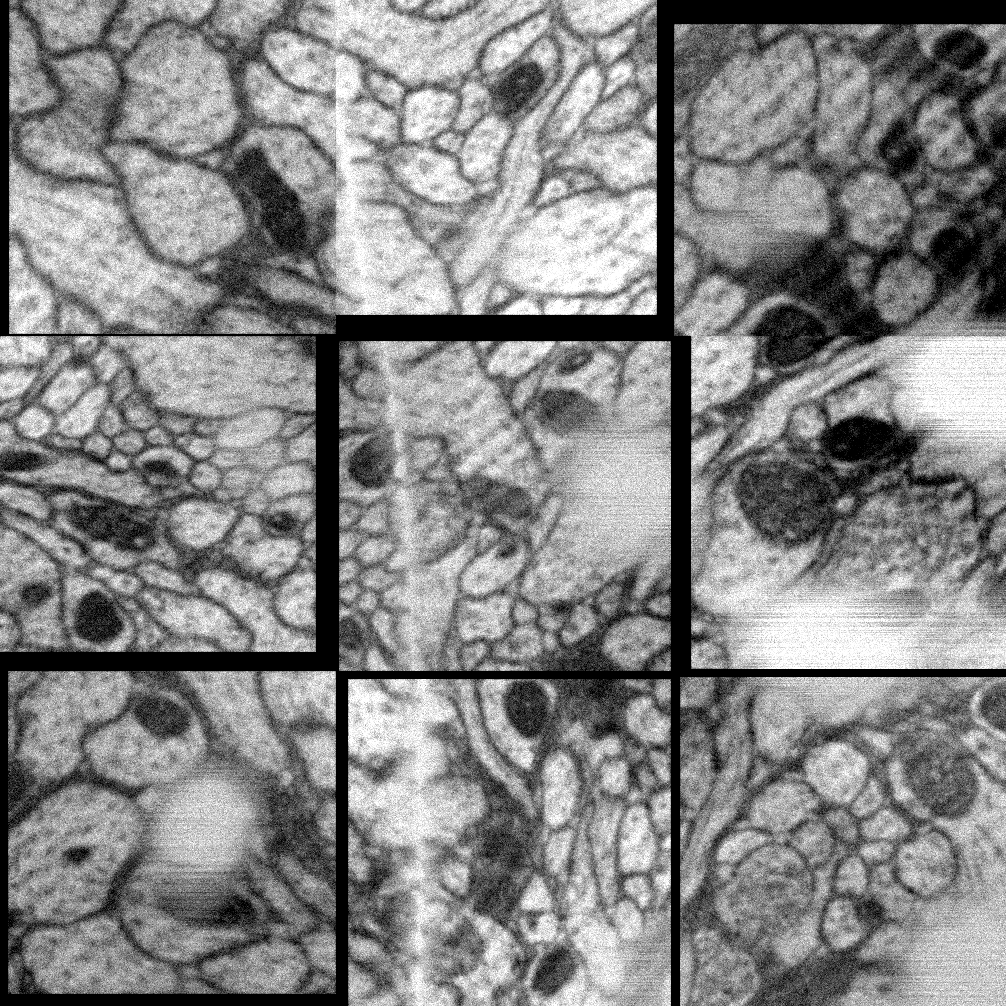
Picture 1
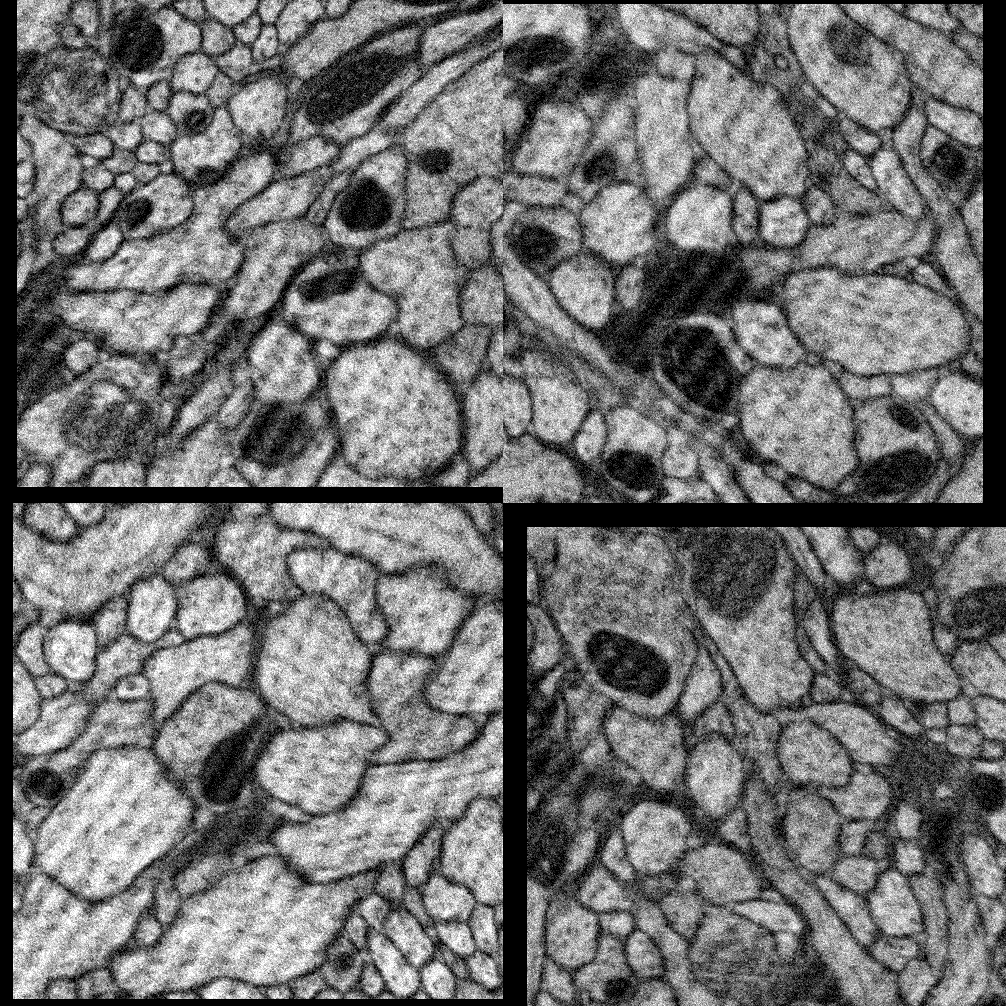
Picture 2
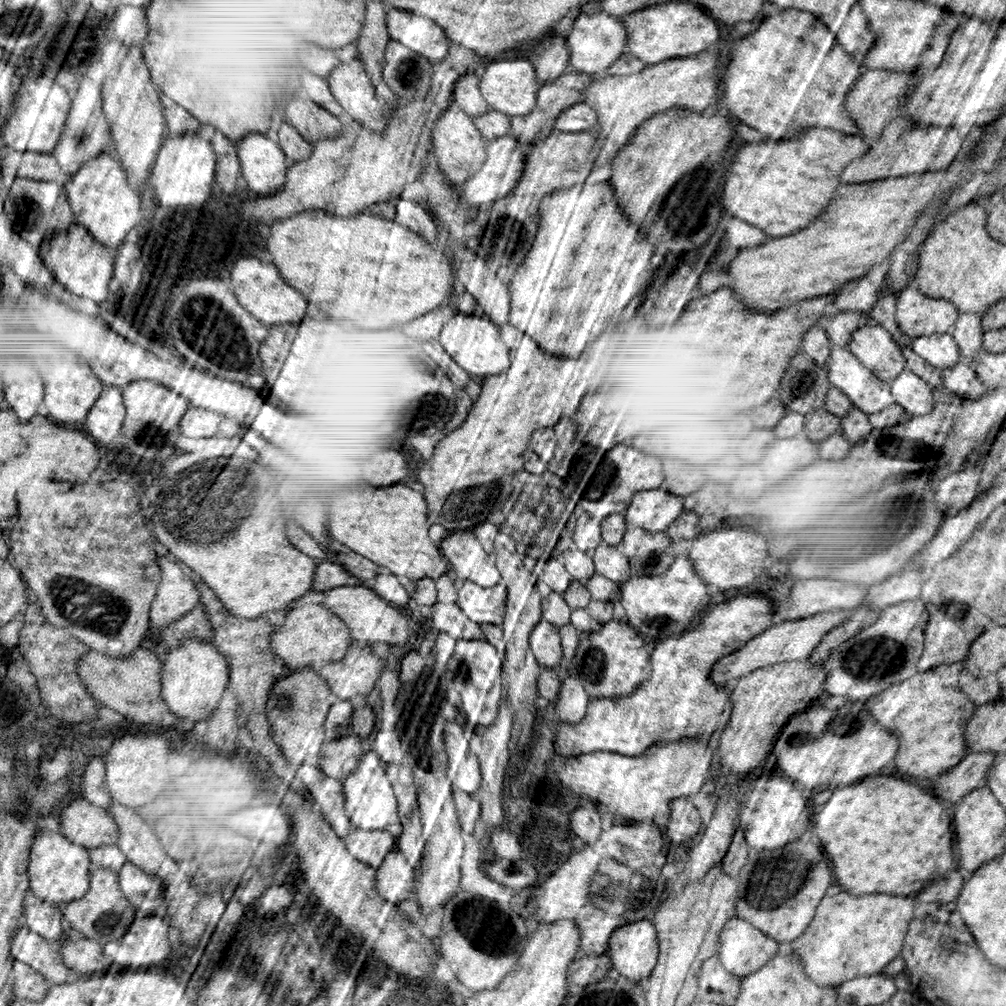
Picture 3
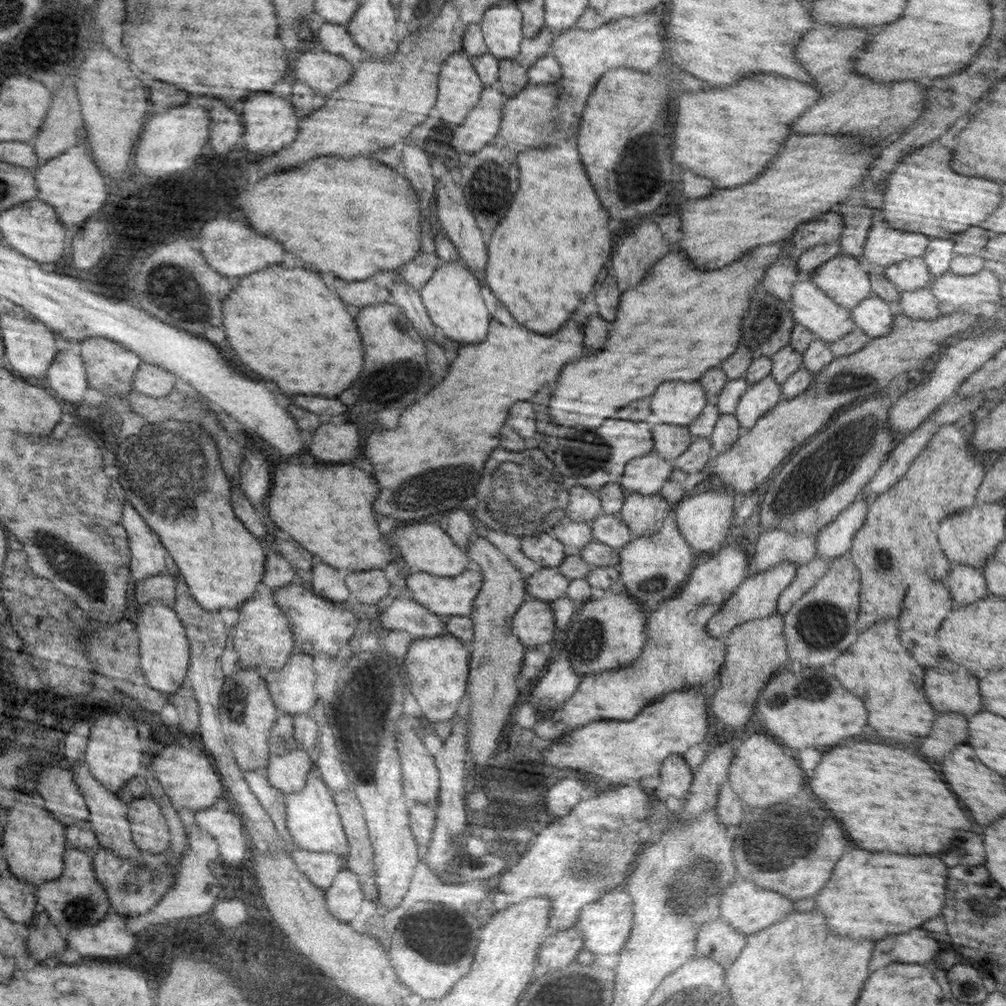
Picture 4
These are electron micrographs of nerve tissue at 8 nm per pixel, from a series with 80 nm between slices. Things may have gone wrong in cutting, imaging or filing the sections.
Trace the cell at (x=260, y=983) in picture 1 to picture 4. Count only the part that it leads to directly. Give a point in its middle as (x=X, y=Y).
(x=750, y=908)

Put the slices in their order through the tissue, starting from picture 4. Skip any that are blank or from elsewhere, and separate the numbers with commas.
4, 3, 2, 1

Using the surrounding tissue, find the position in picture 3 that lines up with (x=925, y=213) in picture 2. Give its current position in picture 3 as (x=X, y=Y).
(x=395, y=138)

